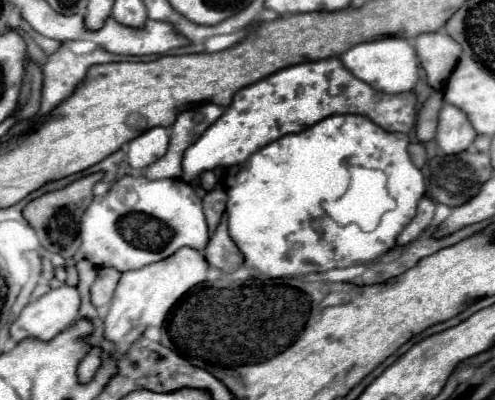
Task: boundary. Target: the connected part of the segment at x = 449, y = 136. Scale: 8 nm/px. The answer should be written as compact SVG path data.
M444 105L440 109L438 117L438 129L436 129L436 143L442 149L444 155L454 155L466 151L476 139L476 133L466 119L466 115L454 107L454 105Z

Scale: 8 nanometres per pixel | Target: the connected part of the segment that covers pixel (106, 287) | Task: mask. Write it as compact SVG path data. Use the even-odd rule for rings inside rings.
M98 269L98 277L90 287L90 301L96 309L104 309L114 295L114 289L118 285L120 273L116 269Z

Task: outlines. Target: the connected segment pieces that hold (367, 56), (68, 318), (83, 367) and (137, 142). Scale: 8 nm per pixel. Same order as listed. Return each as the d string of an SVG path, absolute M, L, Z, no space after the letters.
M384 37L384 39L378 39L378 41L368 41L368 43L354 45L352 49L348 49L340 57L340 61L354 77L358 77L360 81L364 81L368 85L378 83L378 85L374 85L374 89L382 91L382 93L390 93L390 95L412 91L414 85L416 85L416 79L418 79L416 51L402 37Z
M76 287L52 289L22 309L18 321L10 325L10 337L14 343L24 339L50 341L78 319L78 307L80 293Z
M90 347L90 351L80 359L78 363L78 381L80 383L90 383L96 375L96 371L100 369L104 361L104 351L100 347Z
M154 127L138 135L128 143L128 163L132 169L142 171L154 161L158 161L168 149L168 129Z

